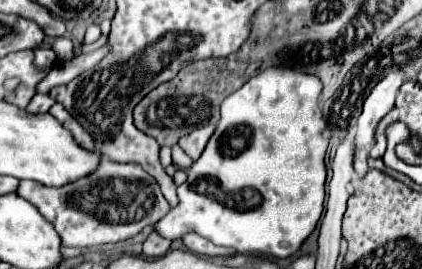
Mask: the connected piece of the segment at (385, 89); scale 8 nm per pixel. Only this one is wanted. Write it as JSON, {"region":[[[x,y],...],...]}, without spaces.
{"region":[[[404,70],[390,72],[384,76],[370,92],[370,96],[364,100],[364,110],[358,118],[358,130],[356,130],[356,150],[368,148],[374,144],[374,130],[376,124],[394,108],[396,94],[406,80]]]}

